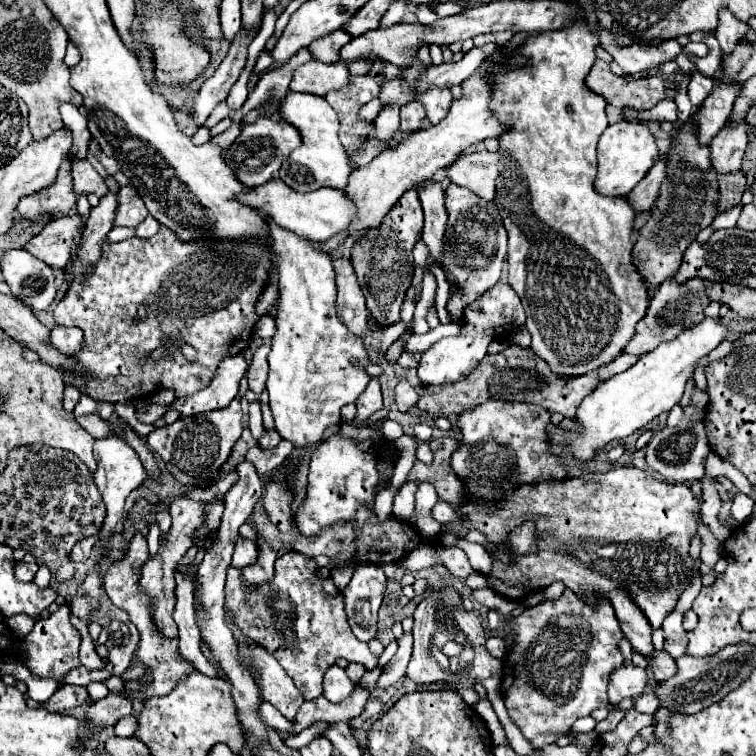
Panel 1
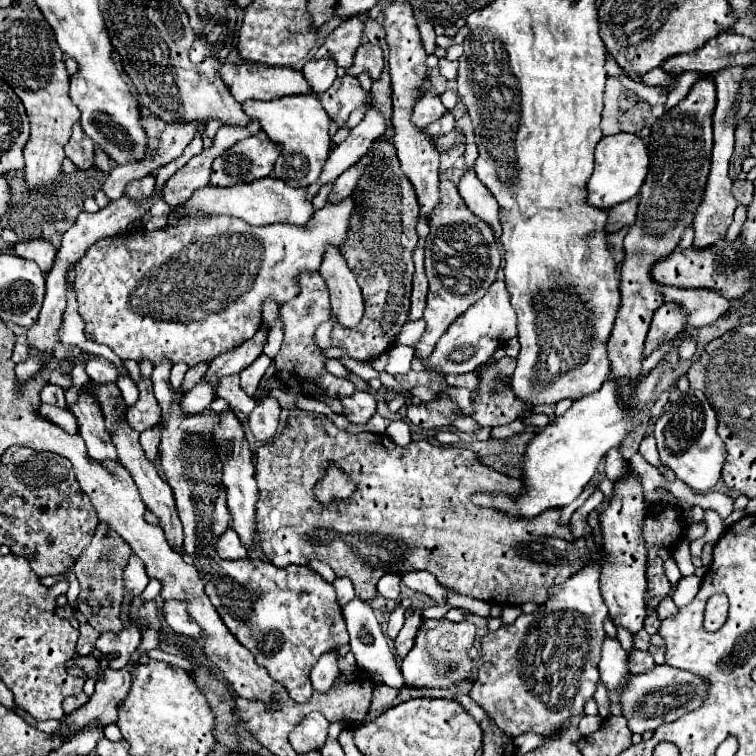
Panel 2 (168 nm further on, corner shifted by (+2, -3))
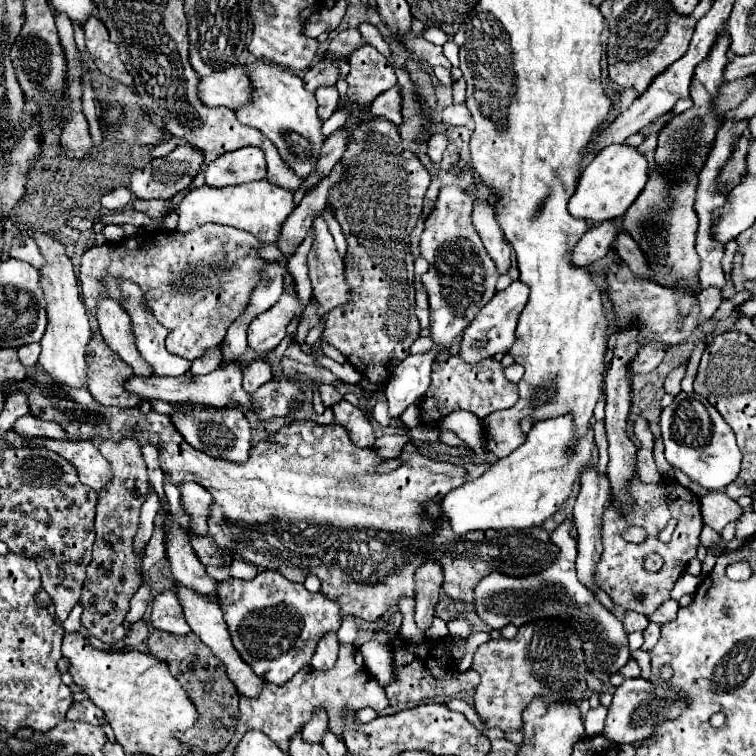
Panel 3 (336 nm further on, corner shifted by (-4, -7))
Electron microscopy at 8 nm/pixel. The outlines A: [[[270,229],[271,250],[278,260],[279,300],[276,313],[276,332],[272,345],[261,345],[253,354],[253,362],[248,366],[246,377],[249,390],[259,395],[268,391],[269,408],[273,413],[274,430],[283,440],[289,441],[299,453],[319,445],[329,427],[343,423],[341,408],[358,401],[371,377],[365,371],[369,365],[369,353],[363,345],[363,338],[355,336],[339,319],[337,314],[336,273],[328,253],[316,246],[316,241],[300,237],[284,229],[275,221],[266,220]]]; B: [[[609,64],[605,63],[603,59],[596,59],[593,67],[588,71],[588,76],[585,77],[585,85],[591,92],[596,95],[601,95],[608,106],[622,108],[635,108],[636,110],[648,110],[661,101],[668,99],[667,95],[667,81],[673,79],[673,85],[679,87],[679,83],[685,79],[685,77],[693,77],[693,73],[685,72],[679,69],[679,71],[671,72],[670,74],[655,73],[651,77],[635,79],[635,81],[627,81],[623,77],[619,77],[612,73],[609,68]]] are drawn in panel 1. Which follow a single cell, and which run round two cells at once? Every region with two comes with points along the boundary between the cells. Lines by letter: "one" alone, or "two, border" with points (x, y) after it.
A: two, border (270, 347), (267, 355), (266, 388)
B: one

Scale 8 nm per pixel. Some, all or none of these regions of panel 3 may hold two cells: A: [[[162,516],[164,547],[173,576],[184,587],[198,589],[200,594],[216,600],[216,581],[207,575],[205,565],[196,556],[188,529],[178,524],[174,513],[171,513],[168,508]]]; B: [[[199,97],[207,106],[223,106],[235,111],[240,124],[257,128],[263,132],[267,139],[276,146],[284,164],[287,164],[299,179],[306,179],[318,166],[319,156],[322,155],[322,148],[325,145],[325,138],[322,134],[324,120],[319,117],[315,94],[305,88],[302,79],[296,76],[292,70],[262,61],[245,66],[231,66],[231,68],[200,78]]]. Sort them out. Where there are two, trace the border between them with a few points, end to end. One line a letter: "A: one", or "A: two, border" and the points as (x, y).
A: one
B: two, border (246, 65), (252, 80), (252, 100), (235, 111)

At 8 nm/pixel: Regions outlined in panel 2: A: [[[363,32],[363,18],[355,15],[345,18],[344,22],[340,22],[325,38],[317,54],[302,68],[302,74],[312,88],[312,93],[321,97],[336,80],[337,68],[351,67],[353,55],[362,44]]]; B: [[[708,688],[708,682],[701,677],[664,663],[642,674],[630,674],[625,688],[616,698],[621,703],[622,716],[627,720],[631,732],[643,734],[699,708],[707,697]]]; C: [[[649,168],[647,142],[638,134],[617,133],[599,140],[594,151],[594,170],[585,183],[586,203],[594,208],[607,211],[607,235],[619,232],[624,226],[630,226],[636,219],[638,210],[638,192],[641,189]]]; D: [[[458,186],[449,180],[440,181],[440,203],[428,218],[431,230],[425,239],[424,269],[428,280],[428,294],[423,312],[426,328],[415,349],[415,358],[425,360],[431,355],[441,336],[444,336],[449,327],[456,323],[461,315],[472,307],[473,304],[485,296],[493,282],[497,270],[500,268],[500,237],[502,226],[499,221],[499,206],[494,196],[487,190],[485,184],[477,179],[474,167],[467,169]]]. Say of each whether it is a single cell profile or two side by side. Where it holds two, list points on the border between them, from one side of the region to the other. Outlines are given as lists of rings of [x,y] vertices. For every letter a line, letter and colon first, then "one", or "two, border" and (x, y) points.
A: two, border (312, 59), (328, 57), (337, 67)
B: one
C: two, border (637, 195), (635, 194), (629, 199), (613, 205), (607, 211)
D: two, border (457, 186), (457, 191), (462, 201), (487, 224), (498, 244)

